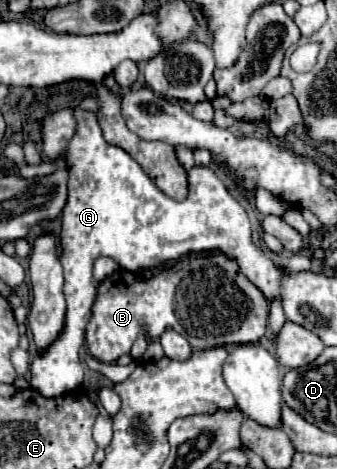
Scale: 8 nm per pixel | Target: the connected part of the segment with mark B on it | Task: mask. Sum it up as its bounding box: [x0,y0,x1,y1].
[86,254,270,362]

